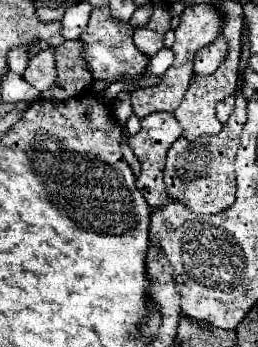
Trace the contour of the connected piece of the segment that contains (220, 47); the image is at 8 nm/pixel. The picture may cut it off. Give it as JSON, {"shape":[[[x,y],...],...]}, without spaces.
{"shape":[[[218,36],[212,44],[200,48],[194,56],[194,74],[196,76],[208,76],[208,74],[214,74],[216,68],[220,66],[220,62],[224,60],[224,54],[226,54],[226,40],[222,36]]]}

